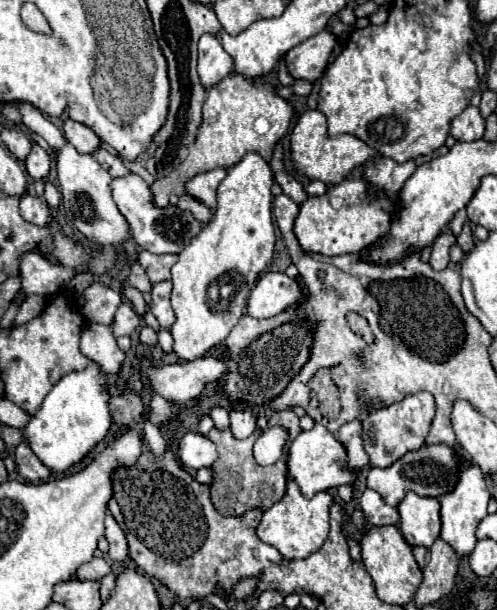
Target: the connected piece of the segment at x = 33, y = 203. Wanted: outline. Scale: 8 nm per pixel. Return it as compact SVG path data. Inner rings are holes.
M24 194L20 198L20 216L36 226L46 226L50 222L50 208L44 200Z

